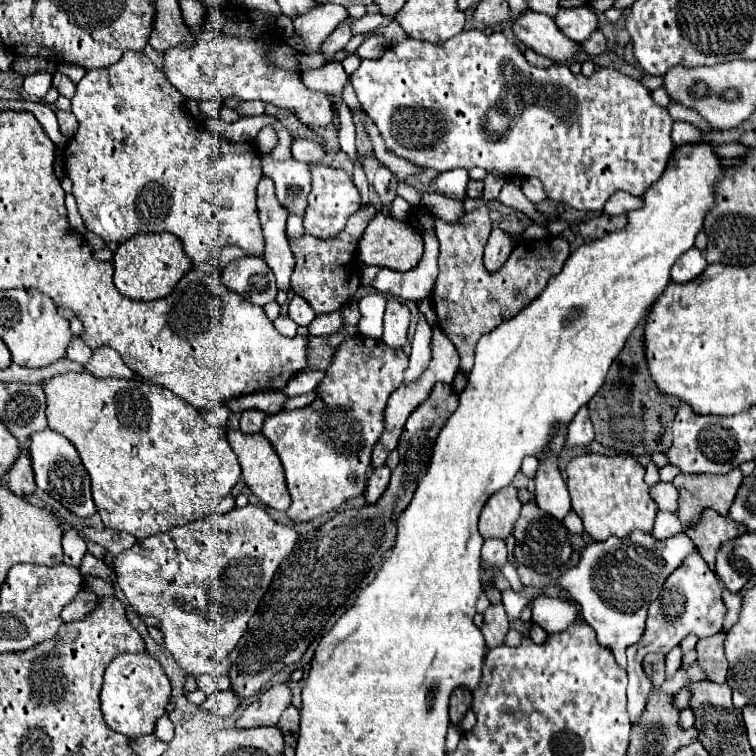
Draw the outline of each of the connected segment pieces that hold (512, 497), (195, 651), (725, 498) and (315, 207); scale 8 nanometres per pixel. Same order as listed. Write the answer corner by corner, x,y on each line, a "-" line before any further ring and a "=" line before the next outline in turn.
508,485
500,493
492,495
488,503
484,505
480,513
480,535
484,539
496,537
496,539
506,539
512,535
514,523
518,521
518,497
516,497
516,487
=
246,505
136,541
132,549
114,557
116,583
136,613
160,621
164,647
188,675
228,675
228,655
248,629
250,617
256,613
280,563
290,555
296,541
298,533
292,527
276,523
262,507
=
740,469
726,475
676,475
674,485
680,491
678,517
682,525
690,525
698,519
702,509
714,509
726,513
738,487
742,483
=
308,163
308,165
312,175
312,191
308,195
304,229
308,235
314,235
318,239
332,239
346,227
348,217
360,209
362,197
352,177
344,169
334,169
334,167
326,167
318,163

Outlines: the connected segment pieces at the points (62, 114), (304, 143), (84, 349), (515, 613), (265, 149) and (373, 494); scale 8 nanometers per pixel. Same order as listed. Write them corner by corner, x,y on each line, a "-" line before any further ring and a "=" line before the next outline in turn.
56,109
56,117
58,117
58,123
60,123
60,133
66,139
72,137
76,127
78,127
78,119
70,111
58,111
58,109
=
294,138
292,141
292,157
298,161
322,161
326,157
326,147
313,141
=
74,337
72,343
70,343
70,347
68,347
66,357
68,357
70,361
76,361
76,363
84,365
84,363
92,357
92,349
90,349
80,337
=
526,587
522,593
516,593
516,591
512,591
512,589
502,591
502,603
504,603
504,607
506,607
508,619
510,619
510,621
520,619
520,611
524,609
526,601
532,599
532,597
536,597
536,595
540,595
540,591
536,591
536,589
532,589
532,587
=
266,125
260,129
258,137
256,137
256,143
258,143
258,151
260,153
270,153
276,145
276,131
272,125
=
380,467
380,469
376,469
372,475
370,475
370,479
368,479
368,487
366,487
366,493
364,493
364,497
366,497
366,503
376,503
378,499
380,499
380,495
384,493
384,489
388,487
388,483
390,483
390,469
388,467

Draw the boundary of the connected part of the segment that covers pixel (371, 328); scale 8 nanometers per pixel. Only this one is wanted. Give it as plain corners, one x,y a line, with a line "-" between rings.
380,293
366,295
358,301
360,307
360,321
358,321
358,331
366,337
380,339
382,335
382,315
386,307
386,297

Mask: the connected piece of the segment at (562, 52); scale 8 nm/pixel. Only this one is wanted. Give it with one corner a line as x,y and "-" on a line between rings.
530,9
514,19
512,33
526,47
534,49
540,55
552,57
552,61
556,63
576,59
580,53
580,45
564,37
552,17

